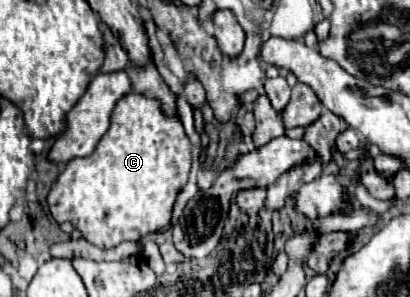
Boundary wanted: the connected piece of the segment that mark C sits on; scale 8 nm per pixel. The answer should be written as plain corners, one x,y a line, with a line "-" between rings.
128,92
116,102
110,116
110,128
98,142
96,150
86,158
70,160
64,172
58,176
56,186
48,194
50,214
58,224
72,222
74,228
80,230
88,242
92,242
94,246
102,246
104,250
128,240
136,242
140,236
168,226
174,198
180,188
188,184
190,168
192,142
186,136
178,114
168,116
156,98

